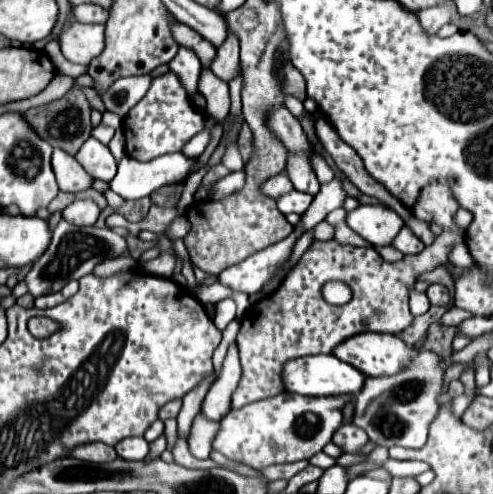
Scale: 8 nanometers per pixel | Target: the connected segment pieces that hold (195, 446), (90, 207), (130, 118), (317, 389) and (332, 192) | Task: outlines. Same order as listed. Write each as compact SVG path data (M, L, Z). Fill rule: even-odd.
M198 414L194 418L194 424L192 424L192 430L188 436L188 446L190 446L190 452L194 458L200 458L200 460L208 458L208 454L212 450L210 442L212 442L216 430L218 430L218 422L206 420L202 414Z
M76 200L64 212L62 218L76 226L92 226L100 216L100 208L94 200Z
M166 72L152 80L146 96L126 114L122 128L126 136L126 154L138 162L148 162L162 154L182 150L192 136L206 128L206 114L200 108L194 108L176 74Z
M334 354L296 358L284 366L286 390L302 396L356 396L362 390L364 380L366 376L360 370L350 364L344 364Z
M336 176L332 182L328 182L320 188L320 192L314 196L314 202L302 216L304 230L312 230L318 222L322 222L332 210L336 210L340 206L342 206L342 182Z

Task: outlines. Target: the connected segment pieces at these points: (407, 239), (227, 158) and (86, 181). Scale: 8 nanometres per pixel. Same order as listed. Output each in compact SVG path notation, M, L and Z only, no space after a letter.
M402 226L398 236L392 240L392 246L402 254L420 254L426 248L424 242L408 226Z
M230 144L230 146L228 146L228 150L226 150L224 158L222 158L222 164L224 164L228 170L232 170L232 172L244 168L244 162L242 162L242 156L240 156L236 144Z
M54 150L52 170L62 192L80 192L92 184L92 176L74 160L74 156L64 154L64 150Z

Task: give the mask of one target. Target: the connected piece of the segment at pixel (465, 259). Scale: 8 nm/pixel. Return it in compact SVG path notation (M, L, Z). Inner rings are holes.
M464 241L451 250L448 260L458 267L469 267L473 264L472 256Z

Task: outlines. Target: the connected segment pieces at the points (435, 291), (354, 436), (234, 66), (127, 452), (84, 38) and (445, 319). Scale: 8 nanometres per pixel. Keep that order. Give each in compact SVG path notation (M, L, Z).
M432 284L432 286L426 290L426 294L428 294L432 306L444 306L444 308L450 306L450 292L448 292L446 286L442 286L442 284Z
M342 424L342 426L336 430L332 442L334 442L336 446L340 446L344 452L358 454L358 450L368 442L368 436L364 434L364 430L356 428L356 426L352 426L352 424Z
M228 28L228 38L218 48L218 56L216 56L216 60L212 62L212 68L210 68L218 78L222 78L226 82L232 80L236 76L236 70L238 70L238 54L240 54L238 44L240 44L240 40L236 40L232 30Z
M124 438L116 444L116 452L120 458L144 460L150 454L150 444L144 438Z
M72 24L60 36L60 48L70 62L88 66L104 50L104 24Z
M452 306L452 308L446 310L446 314L440 318L440 324L442 324L442 326L458 326L462 320L466 320L466 318L470 318L470 316L472 316L470 312L464 312L464 310Z

